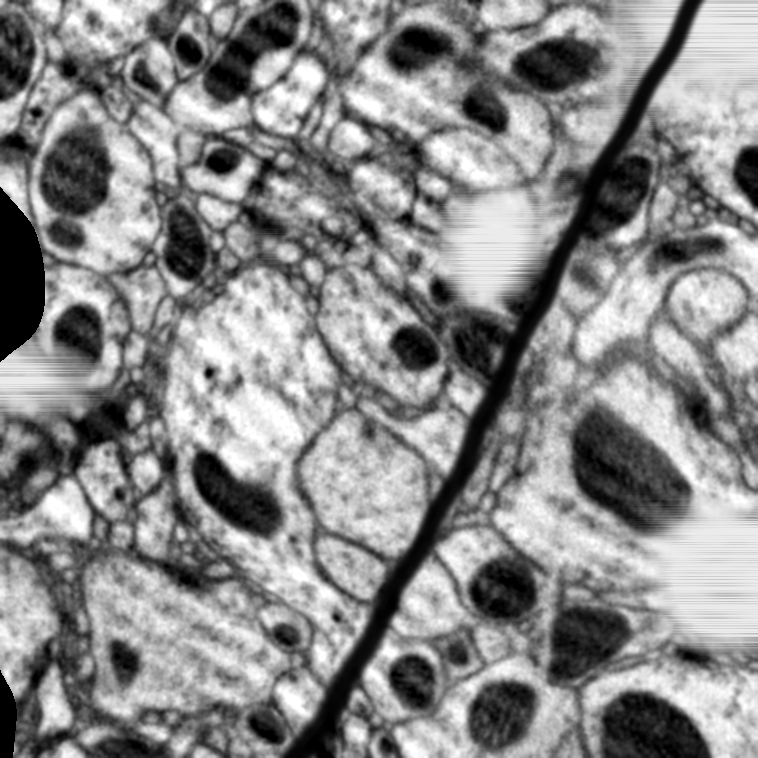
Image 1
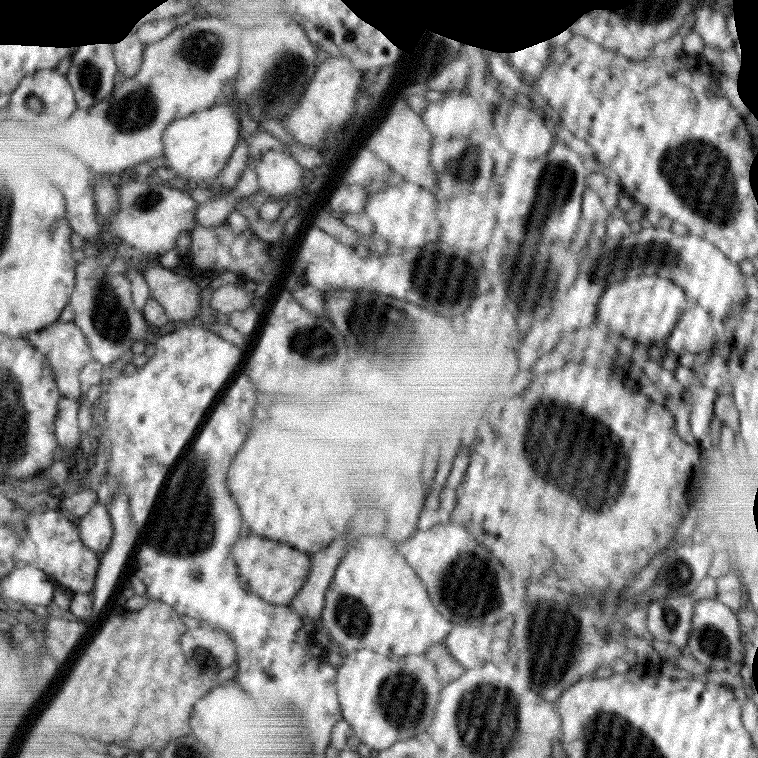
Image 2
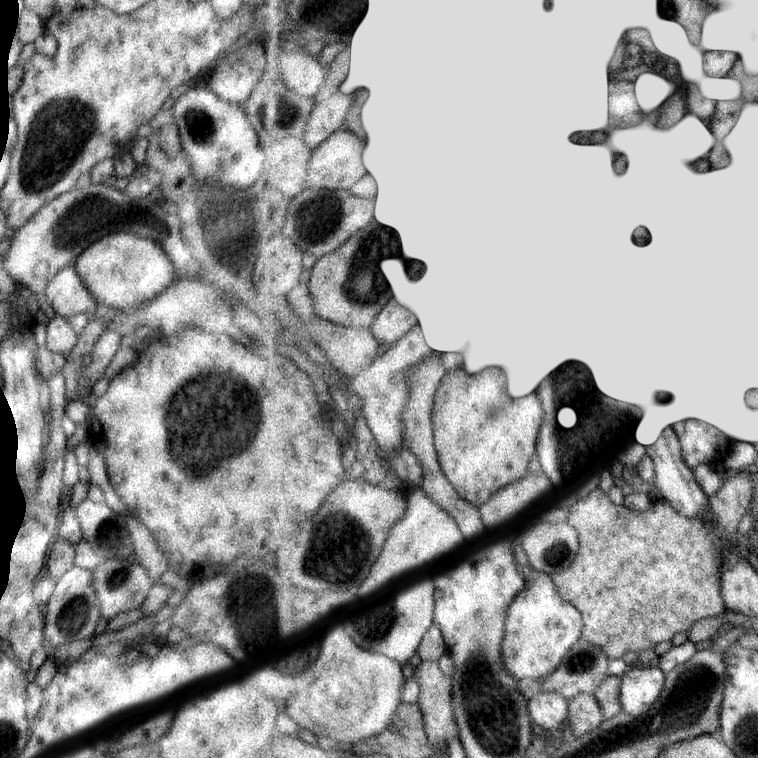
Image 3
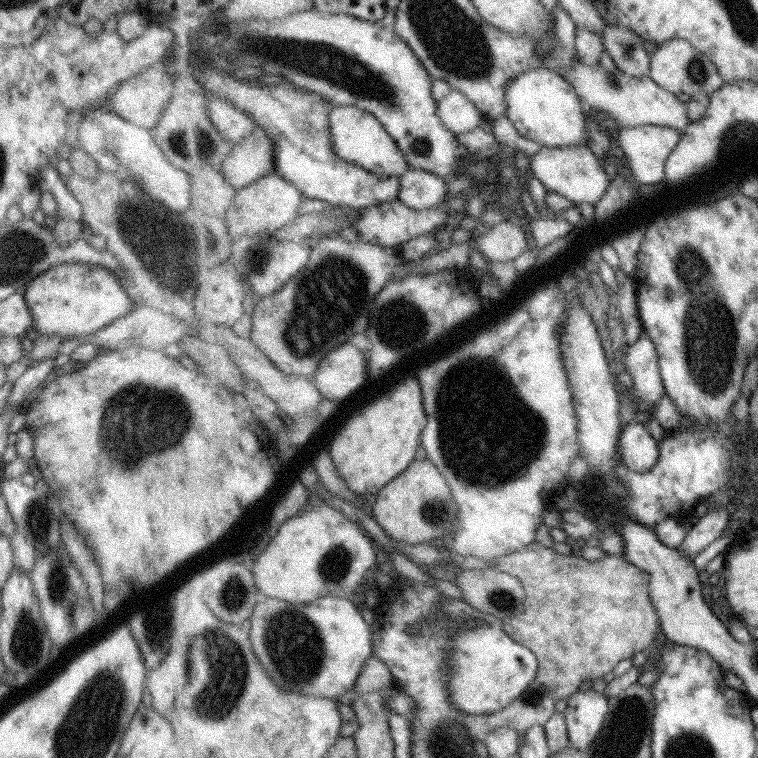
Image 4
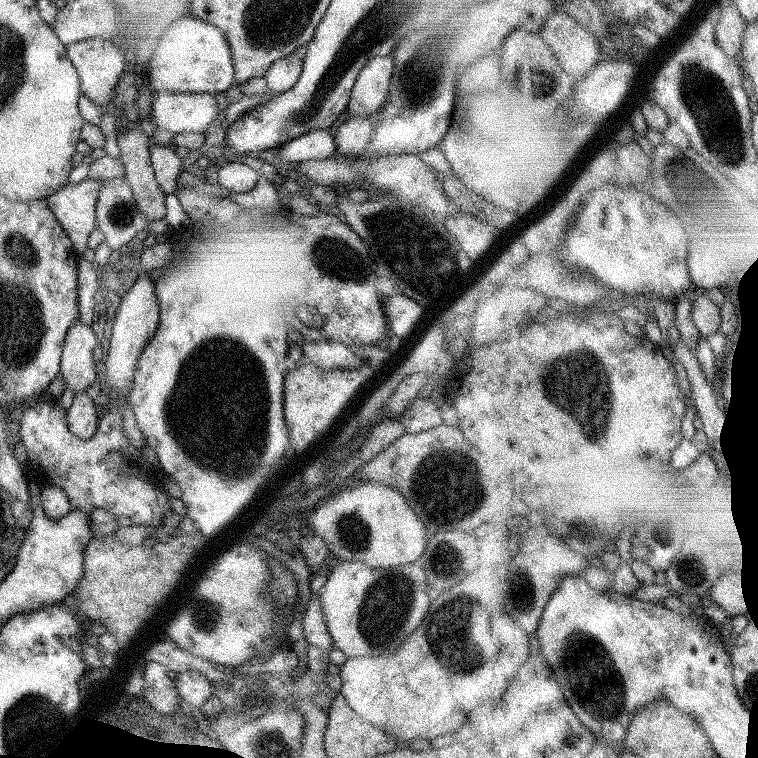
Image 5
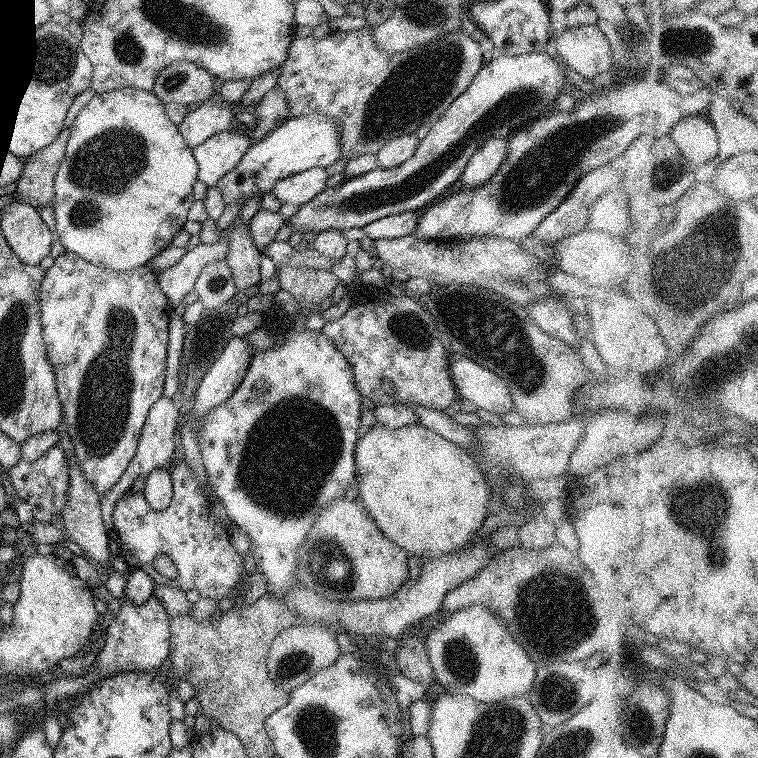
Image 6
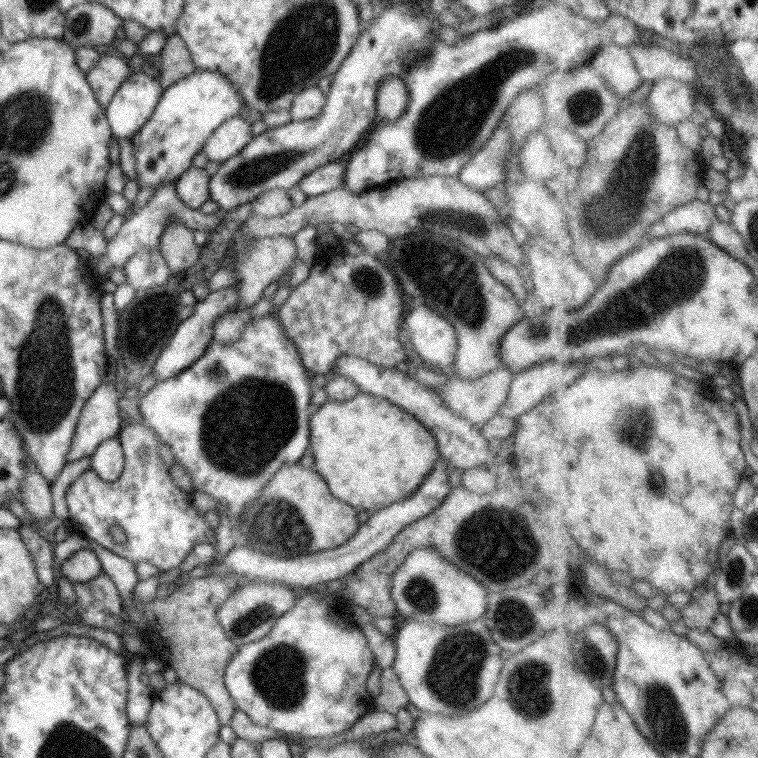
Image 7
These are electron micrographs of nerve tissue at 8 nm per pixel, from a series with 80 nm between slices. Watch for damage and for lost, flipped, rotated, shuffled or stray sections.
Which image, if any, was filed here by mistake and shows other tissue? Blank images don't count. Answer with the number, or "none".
none

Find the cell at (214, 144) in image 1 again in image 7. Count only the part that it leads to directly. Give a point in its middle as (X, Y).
(230, 138)

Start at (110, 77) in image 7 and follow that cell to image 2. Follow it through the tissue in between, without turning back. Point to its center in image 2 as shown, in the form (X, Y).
(182, 74)

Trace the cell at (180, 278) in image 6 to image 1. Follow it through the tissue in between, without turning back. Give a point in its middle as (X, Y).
(143, 290)

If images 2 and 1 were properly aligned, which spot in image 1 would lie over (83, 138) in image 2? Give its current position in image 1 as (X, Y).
(176, 106)

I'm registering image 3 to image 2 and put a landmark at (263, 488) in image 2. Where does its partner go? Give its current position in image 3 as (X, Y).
(513, 418)

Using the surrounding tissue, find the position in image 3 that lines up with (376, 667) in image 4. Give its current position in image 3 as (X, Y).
(436, 631)

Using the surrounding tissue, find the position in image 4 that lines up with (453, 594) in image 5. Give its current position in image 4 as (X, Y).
(220, 633)

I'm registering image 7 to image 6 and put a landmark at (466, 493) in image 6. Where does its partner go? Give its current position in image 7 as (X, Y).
(405, 450)

